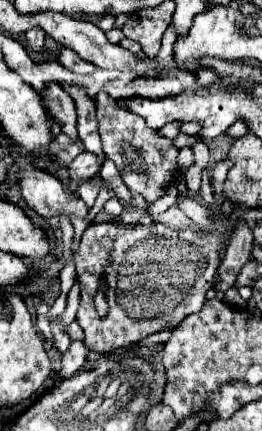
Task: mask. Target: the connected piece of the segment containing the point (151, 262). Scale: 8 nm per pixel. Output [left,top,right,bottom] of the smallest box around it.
[74,212,224,354]

